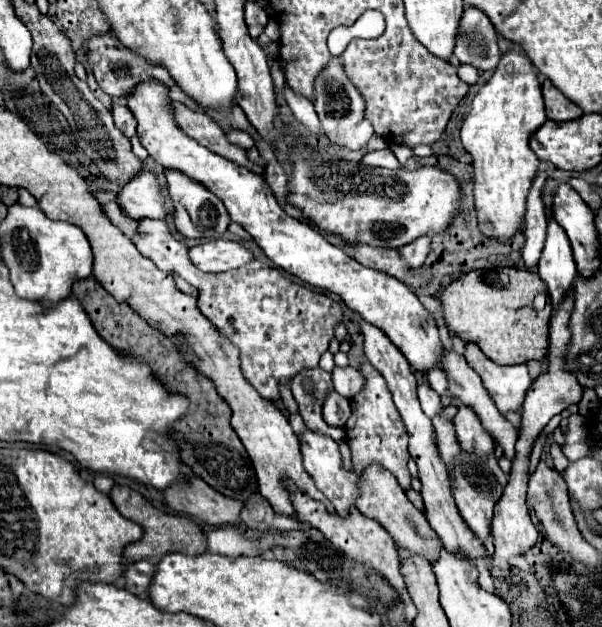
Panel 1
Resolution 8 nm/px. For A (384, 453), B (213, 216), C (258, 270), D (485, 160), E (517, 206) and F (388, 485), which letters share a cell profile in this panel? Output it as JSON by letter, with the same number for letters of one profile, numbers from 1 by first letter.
{"A":1,"B":2,"C":3,"D":4,"E":4,"F":5}

